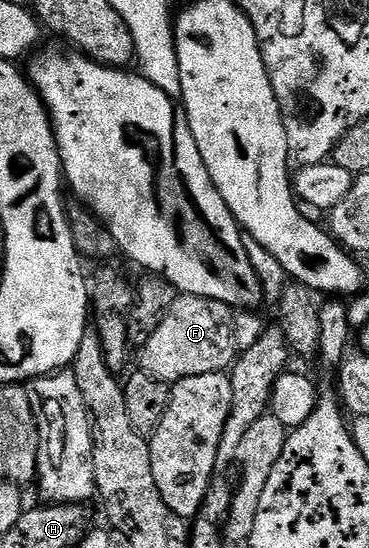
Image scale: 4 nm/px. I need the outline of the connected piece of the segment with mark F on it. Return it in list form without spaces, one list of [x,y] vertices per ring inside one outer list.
[[[189,293],[176,296],[174,307],[166,311],[166,319],[162,319],[158,331],[154,331],[154,335],[139,346],[139,372],[150,375],[150,379],[175,383],[194,375],[231,370],[238,356],[233,316],[233,309],[226,303]]]

